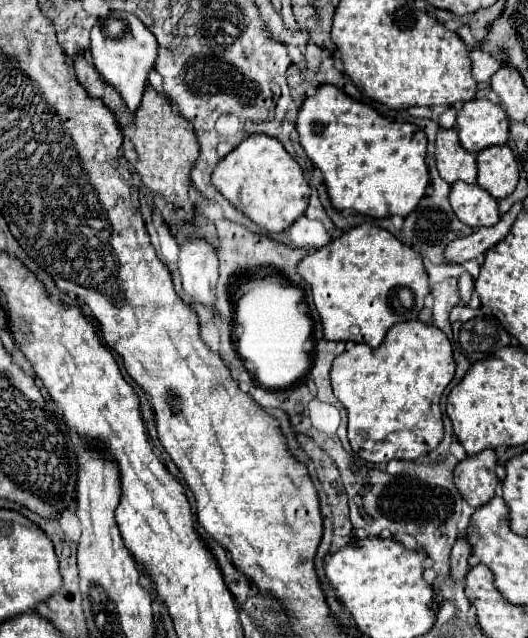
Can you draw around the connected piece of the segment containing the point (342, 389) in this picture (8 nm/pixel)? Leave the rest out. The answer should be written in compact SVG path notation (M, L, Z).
M420 320L396 324L382 346L370 348L368 344L356 344L352 350L342 352L332 364L332 390L334 396L348 410L348 440L352 450L366 462L390 462L390 460L416 460L418 456L430 454L444 438L440 398L446 386L452 382L456 362L452 344L446 334Z

